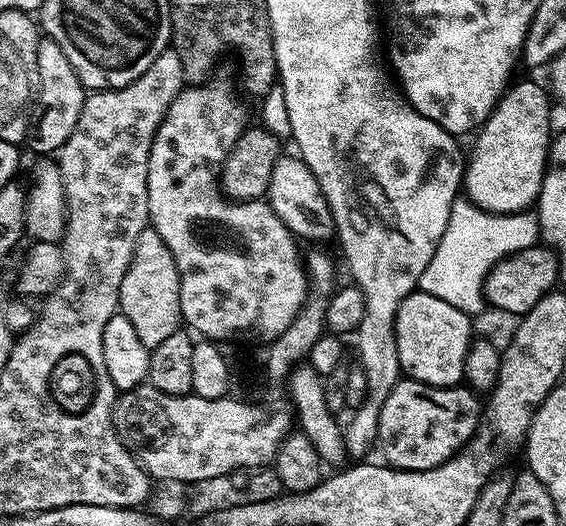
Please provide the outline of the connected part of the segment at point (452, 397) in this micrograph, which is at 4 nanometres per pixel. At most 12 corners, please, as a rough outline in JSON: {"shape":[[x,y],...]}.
{"shape":[[400,378],[379,407],[388,467],[429,470],[475,435],[470,386]]}

